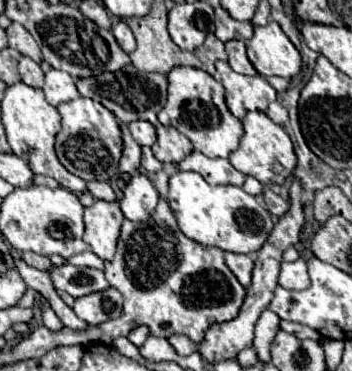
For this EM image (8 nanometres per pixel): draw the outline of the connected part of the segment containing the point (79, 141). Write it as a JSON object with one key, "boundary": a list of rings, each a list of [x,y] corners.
{"boundary":[[[75,98],[57,106],[61,114],[61,130],[57,134],[55,152],[59,162],[75,176],[83,180],[101,180],[107,182],[115,178],[119,160],[121,160],[121,129],[120,123],[113,113],[100,102],[91,98]]]}

